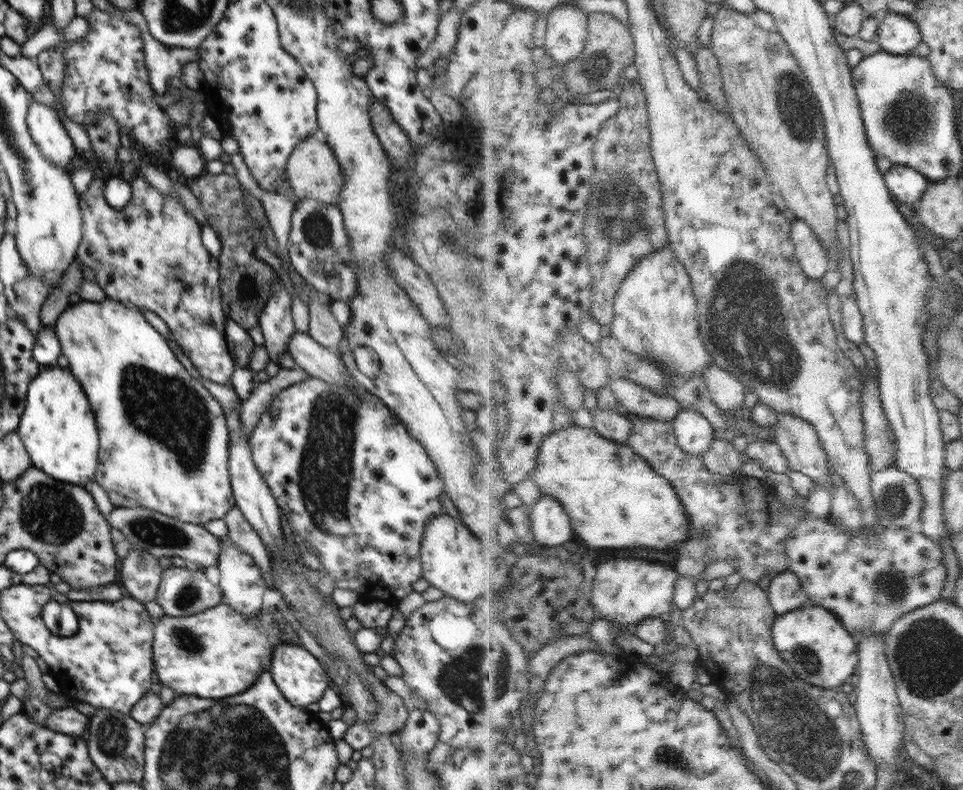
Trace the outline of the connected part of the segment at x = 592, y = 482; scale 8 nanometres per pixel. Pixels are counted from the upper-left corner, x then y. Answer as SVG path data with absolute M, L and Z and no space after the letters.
M569 426L554 432L540 452L540 466L532 476L541 494L554 495L566 505L572 515L574 532L590 548L640 548L660 550L662 553L682 549L693 536L692 516L676 491L674 484L658 473L651 462L629 444L604 438L593 428Z

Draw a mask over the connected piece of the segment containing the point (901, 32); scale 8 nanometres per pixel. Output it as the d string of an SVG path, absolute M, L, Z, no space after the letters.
M890 11L880 25L878 42L888 52L910 54L922 41L924 36L920 23L913 16Z

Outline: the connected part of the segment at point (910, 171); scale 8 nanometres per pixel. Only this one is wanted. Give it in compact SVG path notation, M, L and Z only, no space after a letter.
M893 165L886 176L892 194L900 201L911 204L921 202L932 183L924 173L910 165Z

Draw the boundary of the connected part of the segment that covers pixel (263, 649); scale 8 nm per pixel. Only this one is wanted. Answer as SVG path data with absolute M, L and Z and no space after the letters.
M218 603L195 615L164 615L154 625L155 683L172 688L177 695L214 700L234 696L250 688L270 666L276 644L280 644L280 628L272 614L266 612L244 616L228 603Z

